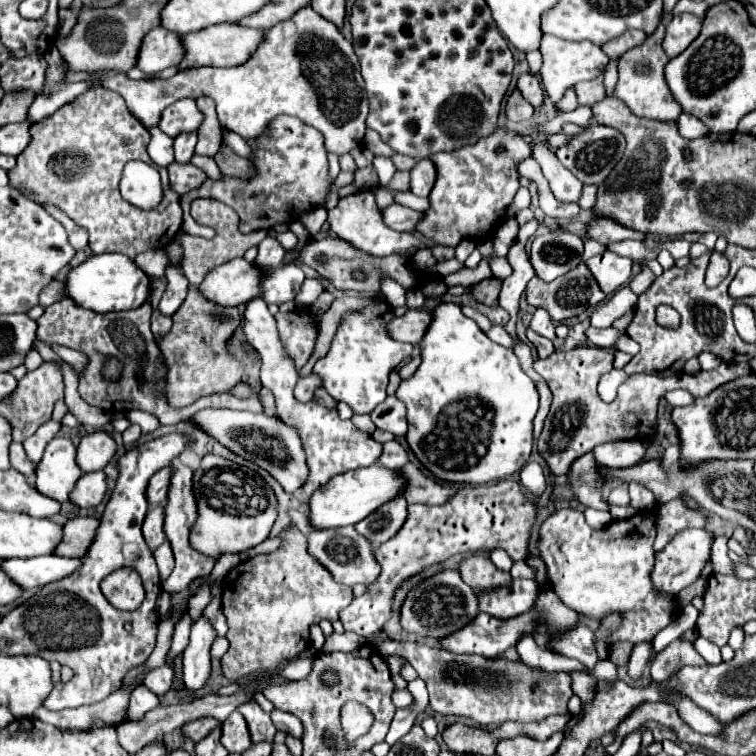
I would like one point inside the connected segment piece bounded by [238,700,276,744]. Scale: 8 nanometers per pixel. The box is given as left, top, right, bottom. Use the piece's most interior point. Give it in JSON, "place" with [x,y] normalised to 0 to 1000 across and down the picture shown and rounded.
{"place":[345,964]}

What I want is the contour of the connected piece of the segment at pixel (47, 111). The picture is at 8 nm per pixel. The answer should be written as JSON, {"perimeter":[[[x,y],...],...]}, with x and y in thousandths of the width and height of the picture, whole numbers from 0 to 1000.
{"perimeter":[[[63,63],[58,77],[63,82],[61,108],[37,146],[37,156],[45,161],[63,156],[77,143],[82,143],[87,135],[95,135],[101,127],[106,127],[106,122],[119,116],[114,108],[98,111],[87,106],[87,90],[82,87],[82,74],[74,63]]]}

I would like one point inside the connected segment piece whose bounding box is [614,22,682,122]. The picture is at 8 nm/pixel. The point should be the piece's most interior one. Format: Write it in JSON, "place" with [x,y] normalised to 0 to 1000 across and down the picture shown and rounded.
{"place":[848,112]}

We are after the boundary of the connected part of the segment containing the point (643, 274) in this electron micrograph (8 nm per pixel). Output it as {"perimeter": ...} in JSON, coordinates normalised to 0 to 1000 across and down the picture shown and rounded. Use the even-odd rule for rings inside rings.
{"perimeter":[[[849,352],[849,357],[836,368],[836,373],[833,373],[833,381],[841,386],[841,389],[849,389],[857,378],[860,378],[860,373],[865,370],[865,362],[862,362],[862,357],[857,354],[857,352]]]}

